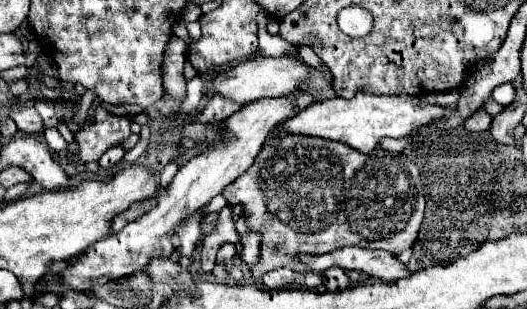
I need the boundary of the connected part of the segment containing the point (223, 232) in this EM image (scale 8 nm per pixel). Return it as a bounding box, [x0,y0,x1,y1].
[201,207,237,273]

